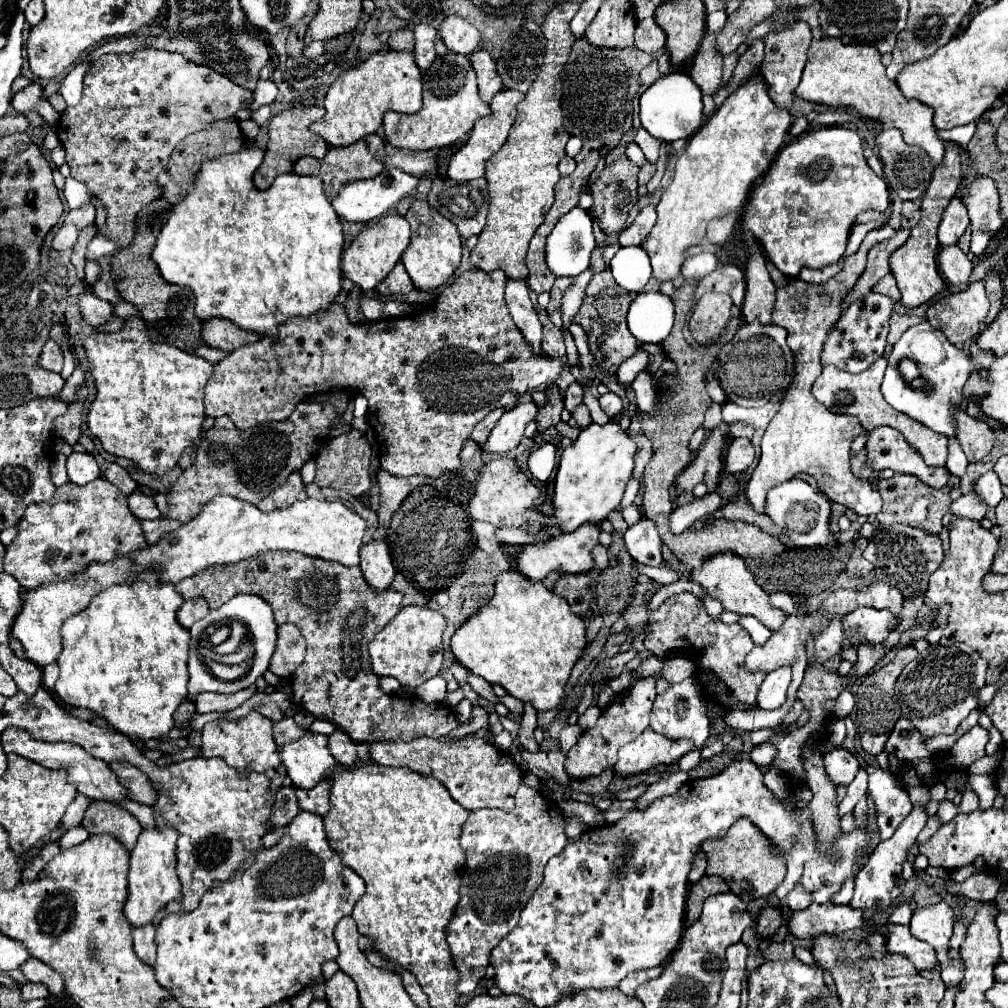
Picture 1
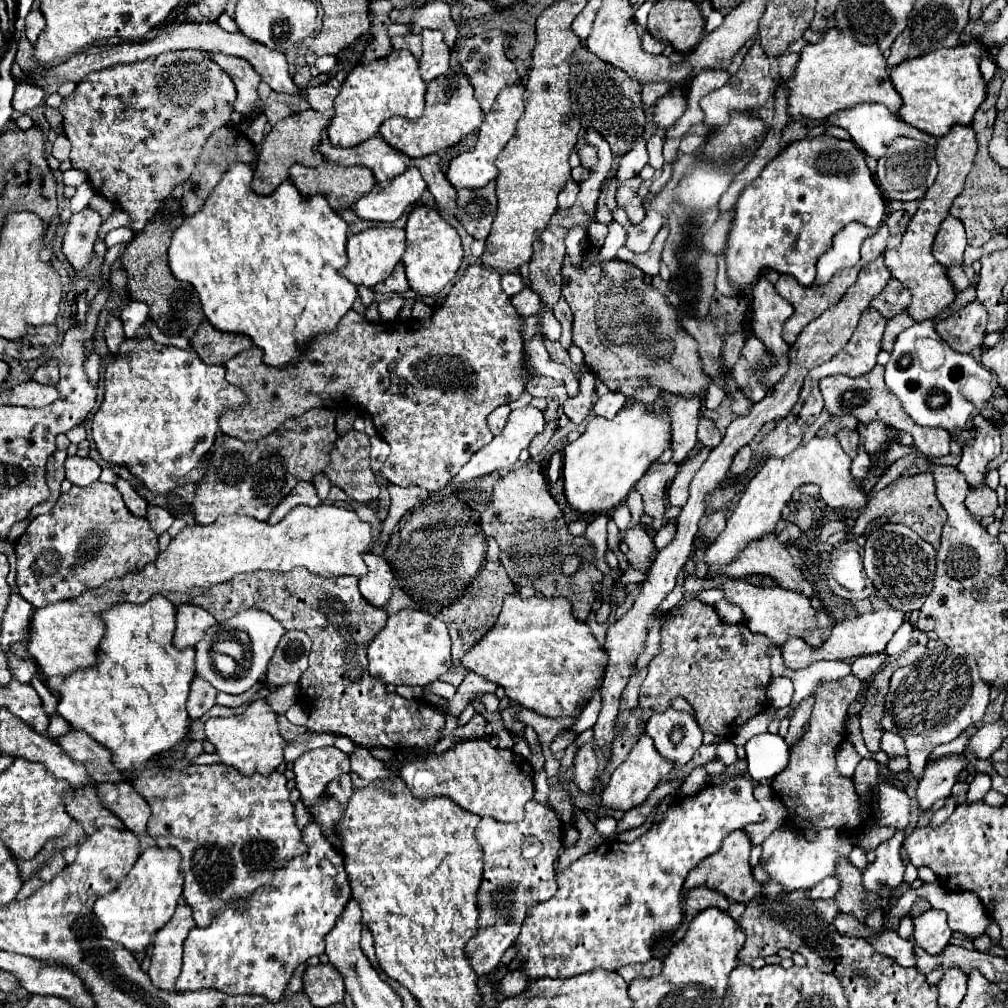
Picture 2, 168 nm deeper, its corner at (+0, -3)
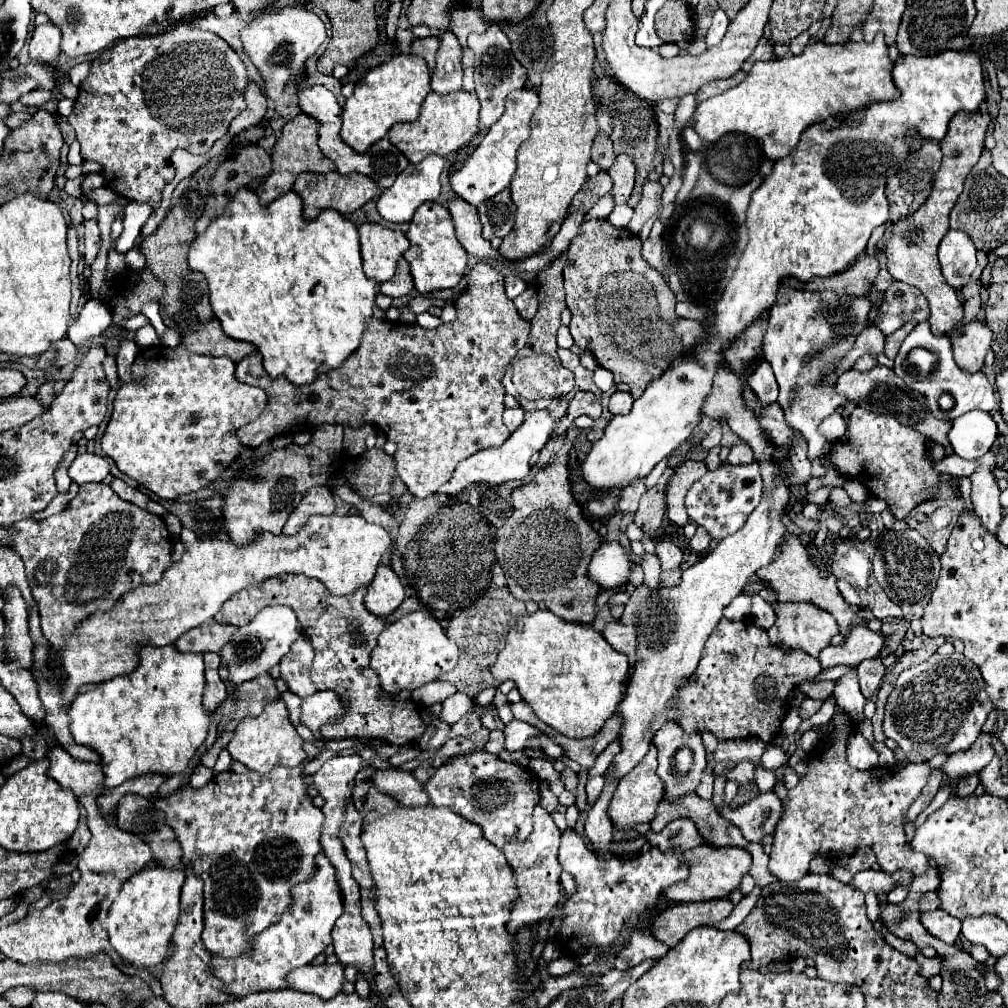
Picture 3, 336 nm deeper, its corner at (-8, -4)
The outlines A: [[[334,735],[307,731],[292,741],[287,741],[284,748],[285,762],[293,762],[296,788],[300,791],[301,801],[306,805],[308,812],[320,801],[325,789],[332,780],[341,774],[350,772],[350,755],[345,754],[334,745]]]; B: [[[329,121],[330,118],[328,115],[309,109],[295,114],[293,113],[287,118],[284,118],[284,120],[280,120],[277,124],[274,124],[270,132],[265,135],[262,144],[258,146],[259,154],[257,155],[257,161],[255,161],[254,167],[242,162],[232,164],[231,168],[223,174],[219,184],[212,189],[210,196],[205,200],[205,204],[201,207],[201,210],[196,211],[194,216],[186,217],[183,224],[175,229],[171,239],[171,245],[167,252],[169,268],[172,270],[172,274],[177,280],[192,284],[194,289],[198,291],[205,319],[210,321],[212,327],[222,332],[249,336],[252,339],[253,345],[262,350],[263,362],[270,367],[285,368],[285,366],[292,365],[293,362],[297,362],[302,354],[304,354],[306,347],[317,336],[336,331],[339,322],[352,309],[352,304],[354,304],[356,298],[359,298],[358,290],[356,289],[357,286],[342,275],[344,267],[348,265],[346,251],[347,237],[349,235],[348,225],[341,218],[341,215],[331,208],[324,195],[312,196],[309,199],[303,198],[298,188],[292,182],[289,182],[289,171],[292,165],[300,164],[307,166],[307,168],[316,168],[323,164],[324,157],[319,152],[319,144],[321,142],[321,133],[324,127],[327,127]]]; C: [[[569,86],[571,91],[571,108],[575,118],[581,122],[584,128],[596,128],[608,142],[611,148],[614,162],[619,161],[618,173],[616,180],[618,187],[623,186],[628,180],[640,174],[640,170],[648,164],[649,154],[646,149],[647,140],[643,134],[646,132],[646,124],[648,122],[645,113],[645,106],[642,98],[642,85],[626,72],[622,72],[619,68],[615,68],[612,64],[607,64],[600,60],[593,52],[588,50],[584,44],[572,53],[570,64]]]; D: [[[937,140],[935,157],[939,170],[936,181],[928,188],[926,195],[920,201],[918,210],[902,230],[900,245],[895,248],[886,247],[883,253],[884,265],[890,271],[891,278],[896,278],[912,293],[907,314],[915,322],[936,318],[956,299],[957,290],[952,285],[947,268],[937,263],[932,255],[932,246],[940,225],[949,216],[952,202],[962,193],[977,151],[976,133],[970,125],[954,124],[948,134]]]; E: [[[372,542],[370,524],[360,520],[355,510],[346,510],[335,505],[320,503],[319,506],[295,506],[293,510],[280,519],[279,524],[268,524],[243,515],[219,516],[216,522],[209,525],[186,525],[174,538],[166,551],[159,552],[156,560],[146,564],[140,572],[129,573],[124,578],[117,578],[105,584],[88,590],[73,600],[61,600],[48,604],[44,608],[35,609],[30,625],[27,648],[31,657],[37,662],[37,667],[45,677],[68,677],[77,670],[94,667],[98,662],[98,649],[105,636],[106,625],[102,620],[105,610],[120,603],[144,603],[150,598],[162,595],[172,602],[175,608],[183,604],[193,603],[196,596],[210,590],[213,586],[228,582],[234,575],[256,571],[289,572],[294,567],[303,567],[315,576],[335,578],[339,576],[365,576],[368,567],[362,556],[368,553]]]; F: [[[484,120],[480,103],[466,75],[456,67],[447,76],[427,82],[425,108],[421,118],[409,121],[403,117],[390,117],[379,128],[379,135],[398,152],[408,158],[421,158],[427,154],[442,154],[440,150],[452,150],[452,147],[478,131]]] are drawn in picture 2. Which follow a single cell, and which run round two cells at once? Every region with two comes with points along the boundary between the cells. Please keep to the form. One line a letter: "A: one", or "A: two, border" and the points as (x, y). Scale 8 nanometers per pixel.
A: two, border (334, 746), (327, 745), (309, 749), (293, 762)
B: two, border (254, 167), (250, 187), (260, 195), (267, 195), (282, 181), (288, 181)
C: two, border (642, 134), (631, 147), (619, 159)
D: one
E: one
F: one

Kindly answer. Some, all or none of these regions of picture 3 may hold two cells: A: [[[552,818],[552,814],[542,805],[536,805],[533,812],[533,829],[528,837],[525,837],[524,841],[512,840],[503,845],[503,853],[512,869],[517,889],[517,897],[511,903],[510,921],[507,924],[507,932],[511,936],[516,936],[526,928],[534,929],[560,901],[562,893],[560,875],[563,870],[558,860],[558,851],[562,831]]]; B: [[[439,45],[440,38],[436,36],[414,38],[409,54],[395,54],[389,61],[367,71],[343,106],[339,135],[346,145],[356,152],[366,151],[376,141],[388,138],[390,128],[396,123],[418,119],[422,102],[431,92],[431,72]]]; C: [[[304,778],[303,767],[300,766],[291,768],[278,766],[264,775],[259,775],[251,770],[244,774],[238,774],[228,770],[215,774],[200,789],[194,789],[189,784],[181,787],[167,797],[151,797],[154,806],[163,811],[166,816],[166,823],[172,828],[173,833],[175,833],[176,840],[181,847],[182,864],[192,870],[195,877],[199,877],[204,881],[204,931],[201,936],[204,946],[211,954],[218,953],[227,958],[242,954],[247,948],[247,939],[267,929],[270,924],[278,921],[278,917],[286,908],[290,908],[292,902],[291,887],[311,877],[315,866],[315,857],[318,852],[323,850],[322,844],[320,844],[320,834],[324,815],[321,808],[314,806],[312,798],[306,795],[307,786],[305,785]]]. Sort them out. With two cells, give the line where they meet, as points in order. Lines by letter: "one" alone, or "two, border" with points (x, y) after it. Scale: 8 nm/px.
A: one
B: two, border (410, 53), (417, 54), (431, 71)
C: one

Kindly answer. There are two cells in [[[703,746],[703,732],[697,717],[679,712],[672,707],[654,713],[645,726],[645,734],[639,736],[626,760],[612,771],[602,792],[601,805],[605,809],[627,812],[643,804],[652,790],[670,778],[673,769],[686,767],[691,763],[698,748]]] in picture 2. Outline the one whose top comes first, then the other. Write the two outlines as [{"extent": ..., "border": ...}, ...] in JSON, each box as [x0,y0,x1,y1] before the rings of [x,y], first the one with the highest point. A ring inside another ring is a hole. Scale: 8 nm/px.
[{"extent":[645,707,703,769],"border":[[[672,707],[654,713],[645,726],[661,758],[669,760],[673,769],[686,767],[700,746],[703,746],[703,732],[697,717],[679,712]]]},{"extent":[601,734,673,812],"border":[[[642,734],[626,760],[612,771],[612,775],[610,775],[601,794],[601,805],[605,809],[611,808],[613,811],[627,812],[627,810],[632,810],[632,808],[643,804],[652,790],[656,789],[663,780],[669,779],[672,771],[673,765],[669,760],[660,757],[652,738],[647,734]]]}]

